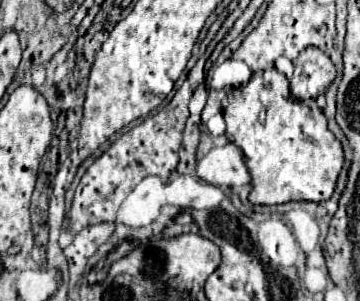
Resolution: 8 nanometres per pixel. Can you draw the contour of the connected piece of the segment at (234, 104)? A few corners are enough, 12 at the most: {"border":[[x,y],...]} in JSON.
{"border":[[276,69],[228,93],[250,203],[328,201],[340,141]]}

